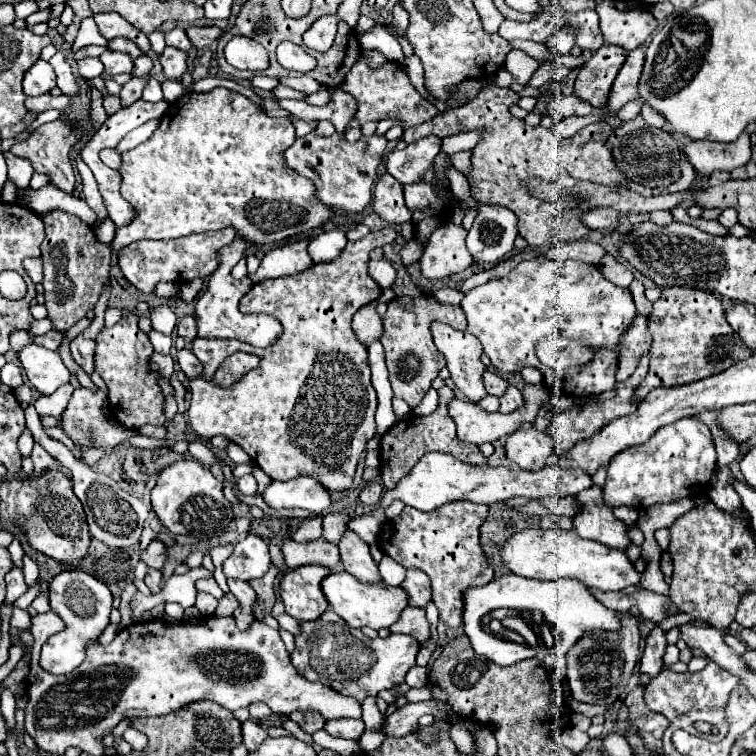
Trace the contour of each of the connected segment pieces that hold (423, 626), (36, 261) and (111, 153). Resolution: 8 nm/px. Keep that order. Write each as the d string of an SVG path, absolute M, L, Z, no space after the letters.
M405 607L403 615L389 627L391 633L403 633L415 637L419 643L429 639L429 623L425 619L425 609L417 607Z
M31 257L26 258L23 261L23 267L25 267L25 271L27 271L27 275L33 279L33 283L41 283L41 279L43 279L43 261L41 261L41 257Z
M103 149L99 157L101 157L101 161L103 161L105 165L109 165L111 169L119 169L119 163L121 163L121 155L119 155L115 149Z

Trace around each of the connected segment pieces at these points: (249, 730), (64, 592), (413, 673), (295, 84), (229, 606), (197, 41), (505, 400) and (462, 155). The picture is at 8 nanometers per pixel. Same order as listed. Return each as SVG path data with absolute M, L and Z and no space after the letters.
M245 721L241 725L243 729L243 745L249 749L249 751L255 751L255 747L259 747L269 735L265 729L261 729L255 721Z
M63 571L49 583L49 599L51 609L65 621L65 629L53 635L41 649L41 667L55 675L65 675L75 671L79 663L85 659L87 645L97 641L99 635L109 625L109 611L111 611L111 591L107 585L97 581L95 577L83 571Z
M419 665L411 667L411 671L409 671L407 677L405 677L405 683L407 683L409 687L425 687L425 685L427 685L425 667L419 667Z
M301 75L301 77L281 77L279 79L279 85L285 85L285 87L291 87L291 89L297 89L297 91L303 91L307 95L315 93L321 87L315 79L311 79L307 75Z
M225 593L221 599L219 599L219 605L215 609L215 615L219 617L231 617L231 613L239 607L239 601L233 593Z
M187 27L187 37L199 51L209 49L221 35L223 31L219 27Z
M509 385L507 391L505 391L505 395L501 397L501 407L499 407L499 411L501 411L501 413L511 413L511 411L519 409L521 405L523 405L523 395L521 395L521 391L519 391L517 387Z
M459 151L459 153L455 153L455 155L451 157L451 163L453 163L453 167L455 167L457 171L461 171L463 175L467 175L467 173L469 173L469 167L471 167L469 157L471 157L471 151Z

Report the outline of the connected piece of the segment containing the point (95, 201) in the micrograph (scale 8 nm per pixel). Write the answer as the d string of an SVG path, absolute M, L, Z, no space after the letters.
M77 155L75 159L77 163L77 169L79 169L79 175L83 179L83 199L89 203L89 207L99 215L99 217L107 217L107 211L105 211L105 205L103 205L103 199L99 195L99 189L97 189L97 181L91 173L91 169L83 163L81 155Z

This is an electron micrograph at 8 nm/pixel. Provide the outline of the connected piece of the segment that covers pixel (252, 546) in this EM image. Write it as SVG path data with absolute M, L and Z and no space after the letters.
M247 535L239 543L235 543L233 553L223 563L223 573L233 579L259 579L269 571L271 557L267 543L257 535Z

